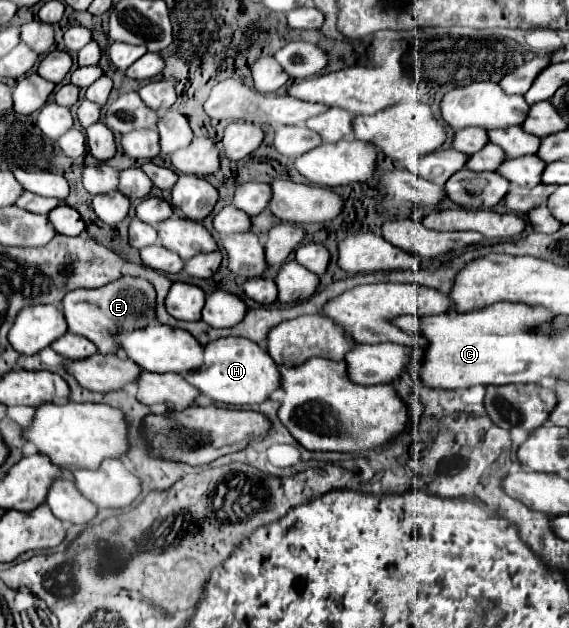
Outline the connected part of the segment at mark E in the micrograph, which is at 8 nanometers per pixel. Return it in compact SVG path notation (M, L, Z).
M122 277L100 289L68 291L62 299L62 313L70 333L90 339L100 353L118 353L120 357L124 357L122 351L118 351L118 345L114 343L114 339L106 339L104 329L128 331L134 327L146 327L154 319L154 305L156 305L156 293L154 293L154 287L150 287L150 283L146 283L144 279Z

